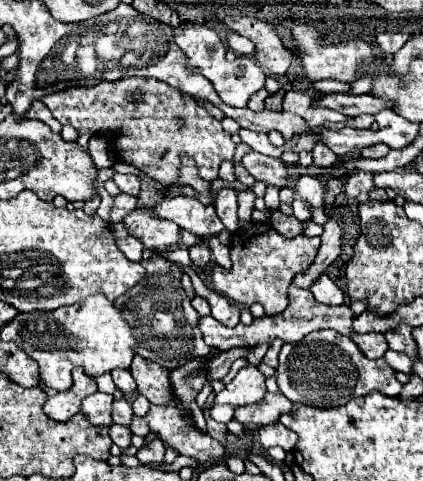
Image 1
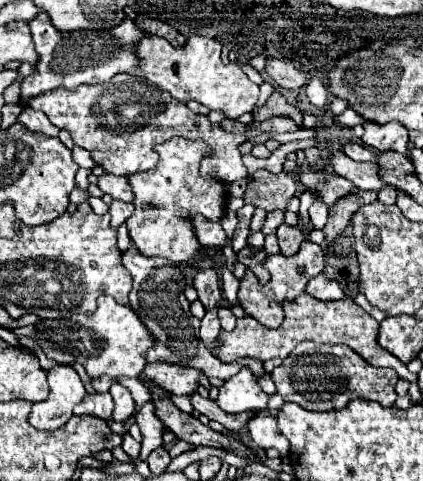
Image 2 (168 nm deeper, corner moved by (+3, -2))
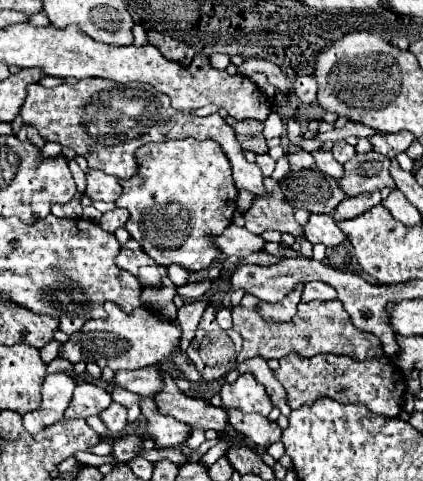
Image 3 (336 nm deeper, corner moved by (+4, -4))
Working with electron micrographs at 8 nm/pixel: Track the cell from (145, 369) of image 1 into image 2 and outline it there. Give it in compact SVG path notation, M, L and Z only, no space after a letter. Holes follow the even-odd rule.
M152 390L152 394L154 394L154 404L156 404L158 418L166 424L168 430L172 430L176 434L176 438L186 440L192 446L212 446L212 448L222 448L222 450L234 452L234 454L238 454L242 458L250 458L250 460L256 460L258 458L240 440L236 440L232 436L224 436L220 432L214 432L210 426L204 426L192 414L180 412L170 402L168 394L164 394L164 390Z

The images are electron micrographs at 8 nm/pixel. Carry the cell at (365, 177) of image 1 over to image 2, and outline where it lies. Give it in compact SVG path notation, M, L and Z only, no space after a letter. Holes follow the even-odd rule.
M302 170L300 182L306 190L310 190L316 198L322 198L326 206L332 206L342 196L356 190L346 178L340 178L332 170Z

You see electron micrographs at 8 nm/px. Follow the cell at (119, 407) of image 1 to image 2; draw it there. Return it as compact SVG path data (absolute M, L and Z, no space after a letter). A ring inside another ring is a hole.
M106 392L106 394L86 394L84 400L76 406L74 414L76 416L84 416L84 414L92 414L92 416L98 416L102 420L110 420L112 418L112 396Z

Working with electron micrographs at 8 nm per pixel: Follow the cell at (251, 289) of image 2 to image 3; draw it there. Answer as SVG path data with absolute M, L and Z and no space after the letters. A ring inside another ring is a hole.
M295 288L295 292L291 292L291 296L285 296L283 300L279 300L275 304L261 302L261 300L255 300L255 296L245 294L241 300L241 306L259 312L259 316L263 316L265 320L289 322L297 314L297 304L301 302L301 290L303 288Z

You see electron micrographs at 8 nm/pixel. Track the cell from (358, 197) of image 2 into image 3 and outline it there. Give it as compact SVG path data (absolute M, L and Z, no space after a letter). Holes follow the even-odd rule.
M371 192L371 194L359 194L359 196L349 196L345 198L333 212L333 218L339 220L347 220L347 218L355 218L361 216L363 212L367 212L369 208L377 206L381 202L381 194L379 192Z

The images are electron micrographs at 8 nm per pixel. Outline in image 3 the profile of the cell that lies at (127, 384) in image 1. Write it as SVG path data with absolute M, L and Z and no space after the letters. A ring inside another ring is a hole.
M113 402L113 404L111 404L107 410L103 410L99 416L101 416L101 420L107 424L107 428L109 428L109 432L111 432L113 436L123 434L125 426L127 426L127 408L125 408L123 404Z

